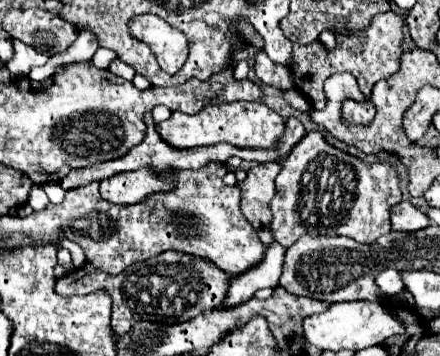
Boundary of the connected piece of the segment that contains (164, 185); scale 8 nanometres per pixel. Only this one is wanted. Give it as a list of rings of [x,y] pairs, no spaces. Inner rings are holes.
[[[136,169],[134,173],[118,173],[118,177],[108,177],[106,181],[100,183],[100,193],[106,201],[112,201],[116,205],[132,205],[144,201],[148,195],[156,191],[170,189],[170,179],[160,179],[156,177],[150,169]]]

